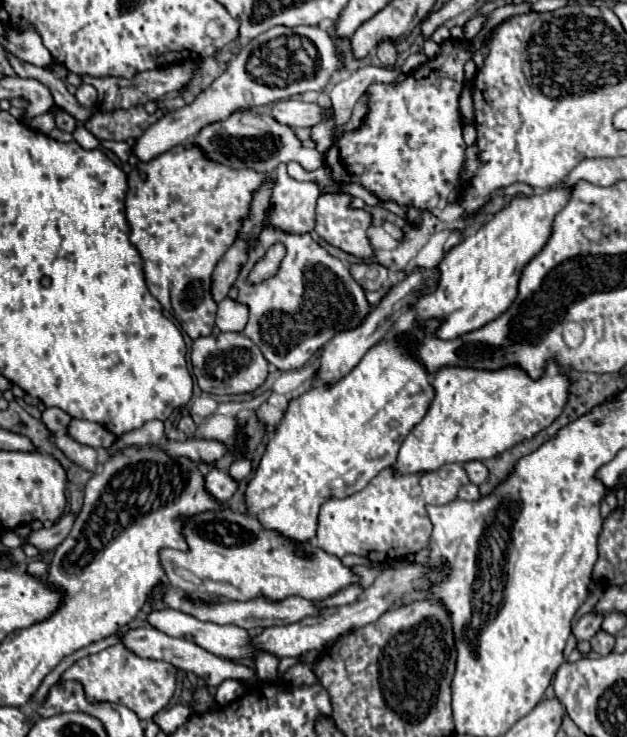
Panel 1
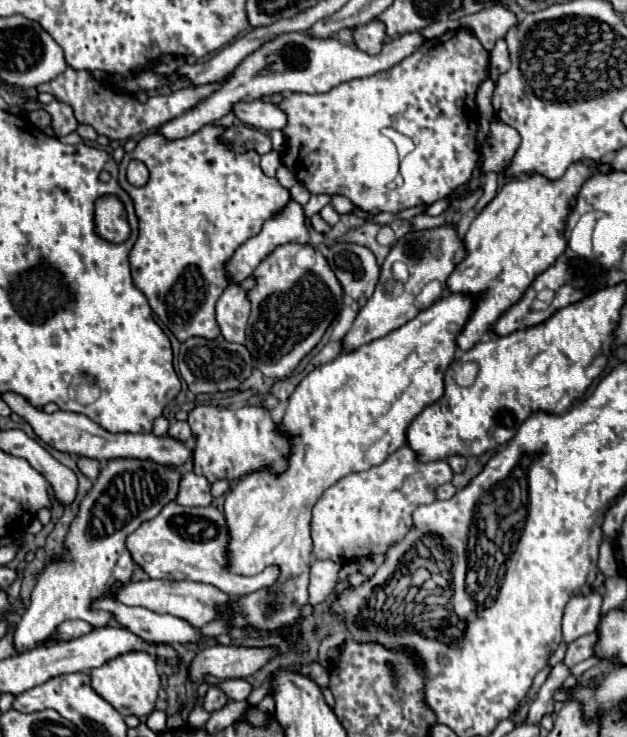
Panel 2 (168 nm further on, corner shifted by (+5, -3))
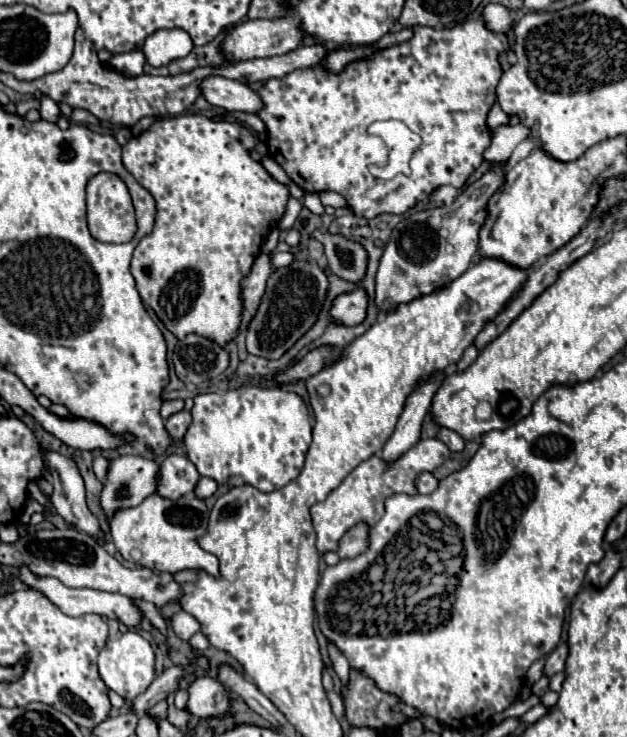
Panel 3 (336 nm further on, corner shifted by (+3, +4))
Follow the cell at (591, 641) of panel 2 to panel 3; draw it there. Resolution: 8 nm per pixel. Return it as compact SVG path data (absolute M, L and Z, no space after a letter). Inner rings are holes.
M561 644L561 646L557 646L557 648L547 656L543 674L551 678L553 674L563 672L563 668L565 668L565 660L567 660L567 644Z

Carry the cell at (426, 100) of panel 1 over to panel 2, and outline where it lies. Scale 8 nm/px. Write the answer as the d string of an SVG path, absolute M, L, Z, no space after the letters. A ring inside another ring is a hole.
M453 29L437 39L425 41L413 55L393 65L389 71L345 81L333 87L329 93L321 95L291 93L279 103L279 107L289 117L289 123L283 129L287 135L287 151L283 153L283 163L301 183L307 185L311 193L345 195L371 215L379 215L383 211L397 213L409 207L435 203L437 199L449 195L449 191L467 183L473 167L477 167L477 155L473 155L473 131L477 129L477 119L473 117L471 107L475 103L477 87L485 79L487 61L489 53L471 31ZM385 127L397 129L399 133L411 137L415 143L413 153L405 161L403 185L395 189L387 187L391 177L389 165L385 165L385 141L381 141L381 129Z

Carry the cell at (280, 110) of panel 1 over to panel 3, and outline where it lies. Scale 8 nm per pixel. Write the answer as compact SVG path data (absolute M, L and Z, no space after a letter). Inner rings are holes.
M207 76L201 80L199 84L201 96L223 110L235 112L249 112L255 114L259 110L259 96L247 86L247 84L239 84L237 80L229 80L223 76Z

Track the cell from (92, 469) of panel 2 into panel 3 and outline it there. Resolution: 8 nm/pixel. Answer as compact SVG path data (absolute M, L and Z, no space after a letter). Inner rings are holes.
M97 454L95 460L93 460L93 470L95 470L95 476L97 476L102 483L106 481L108 468L109 462L107 462L107 458L103 458L101 454Z

